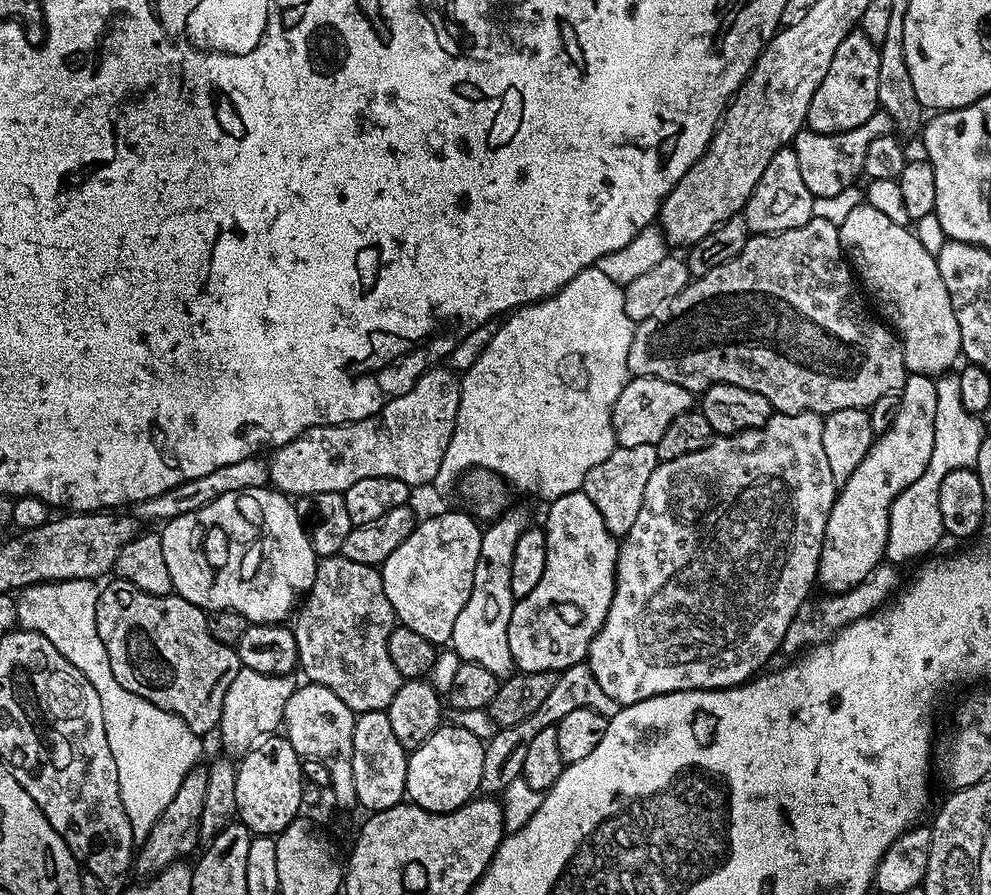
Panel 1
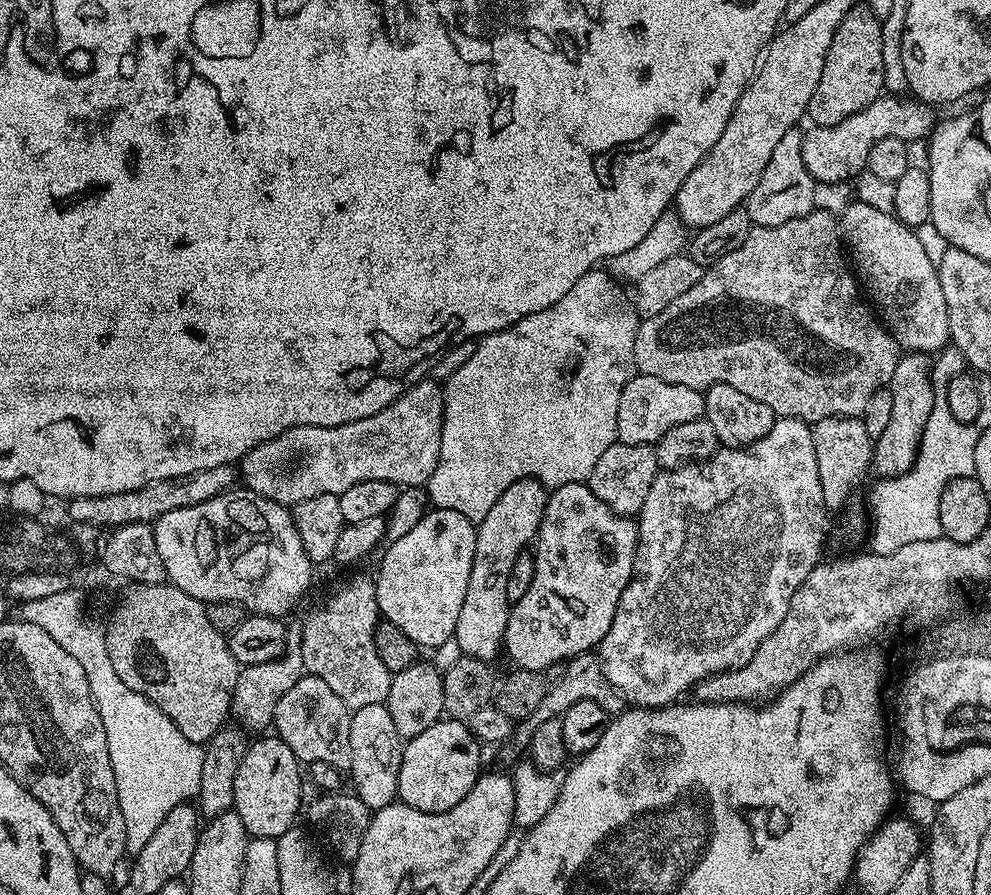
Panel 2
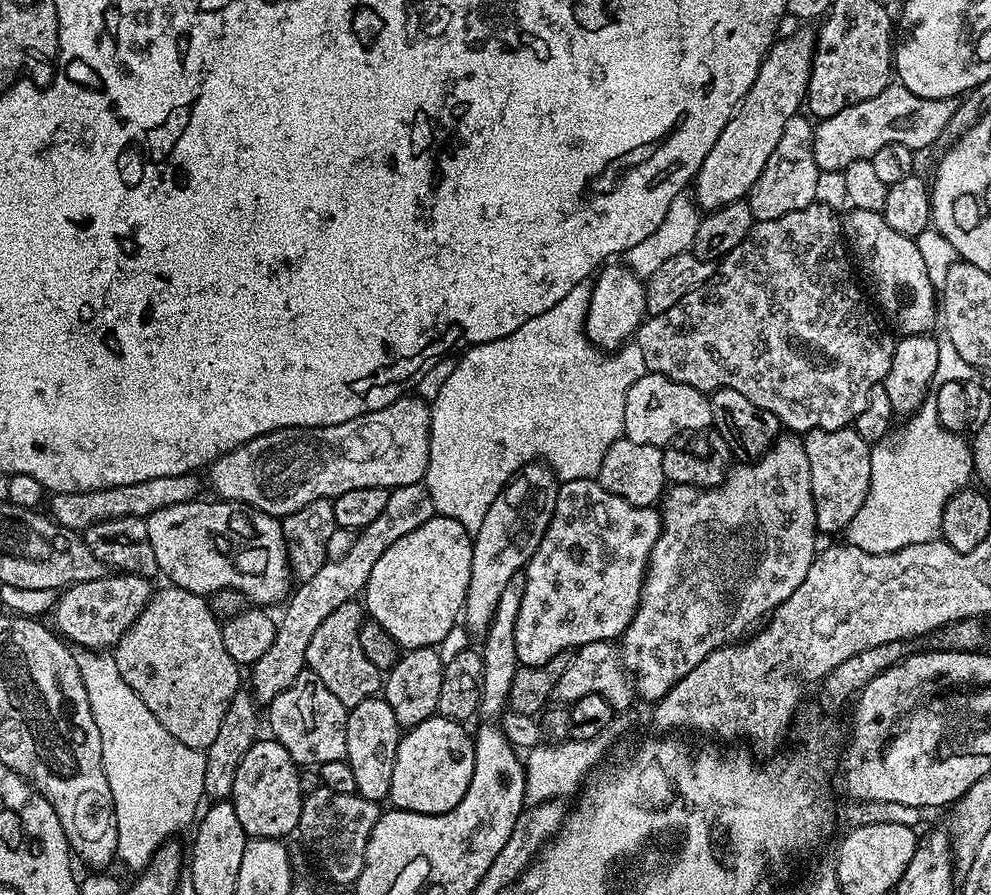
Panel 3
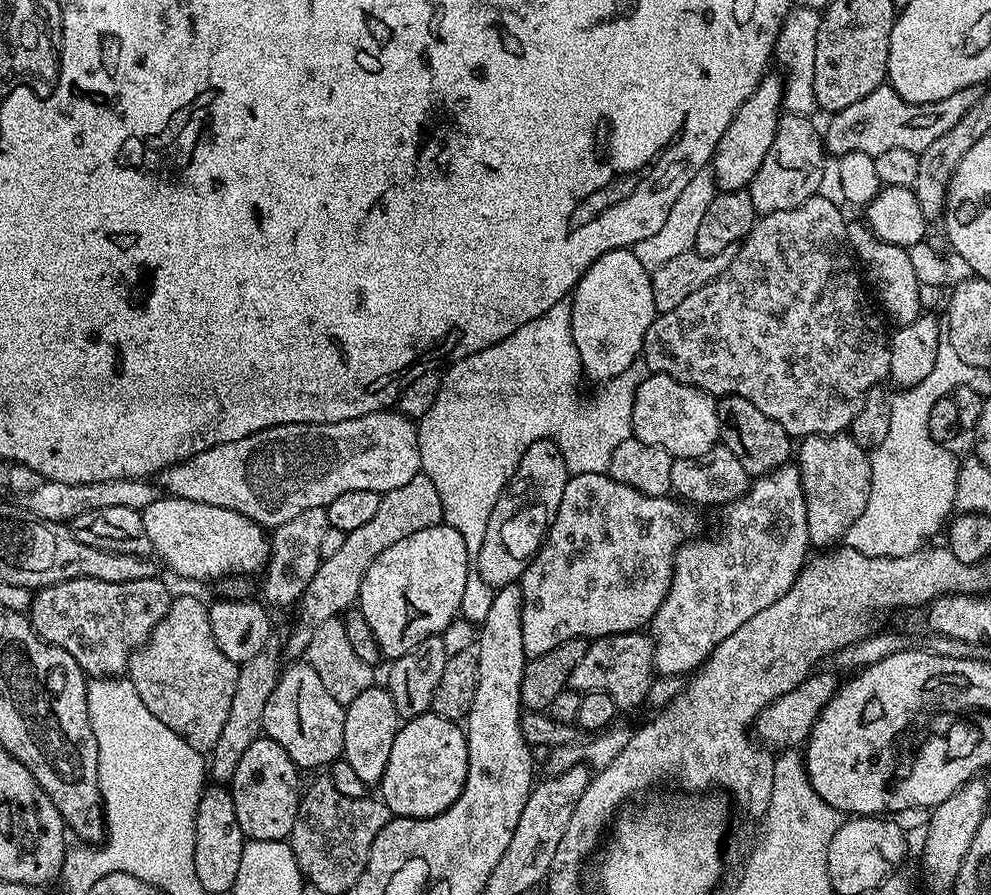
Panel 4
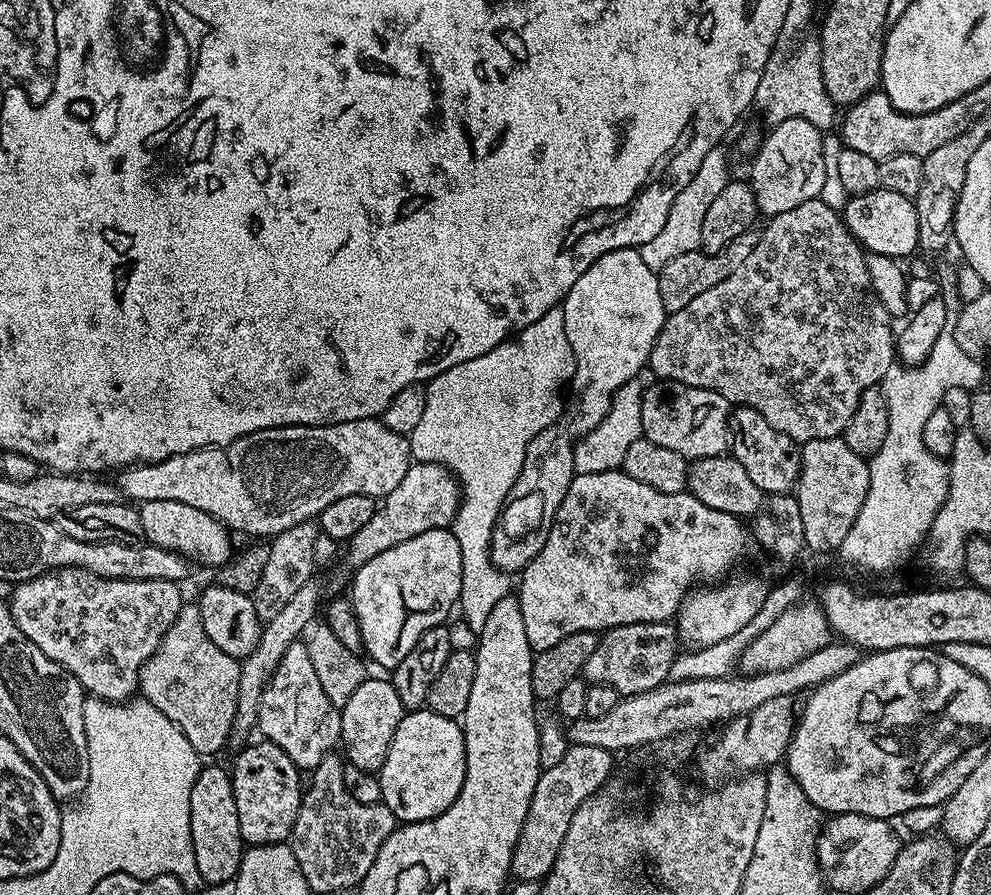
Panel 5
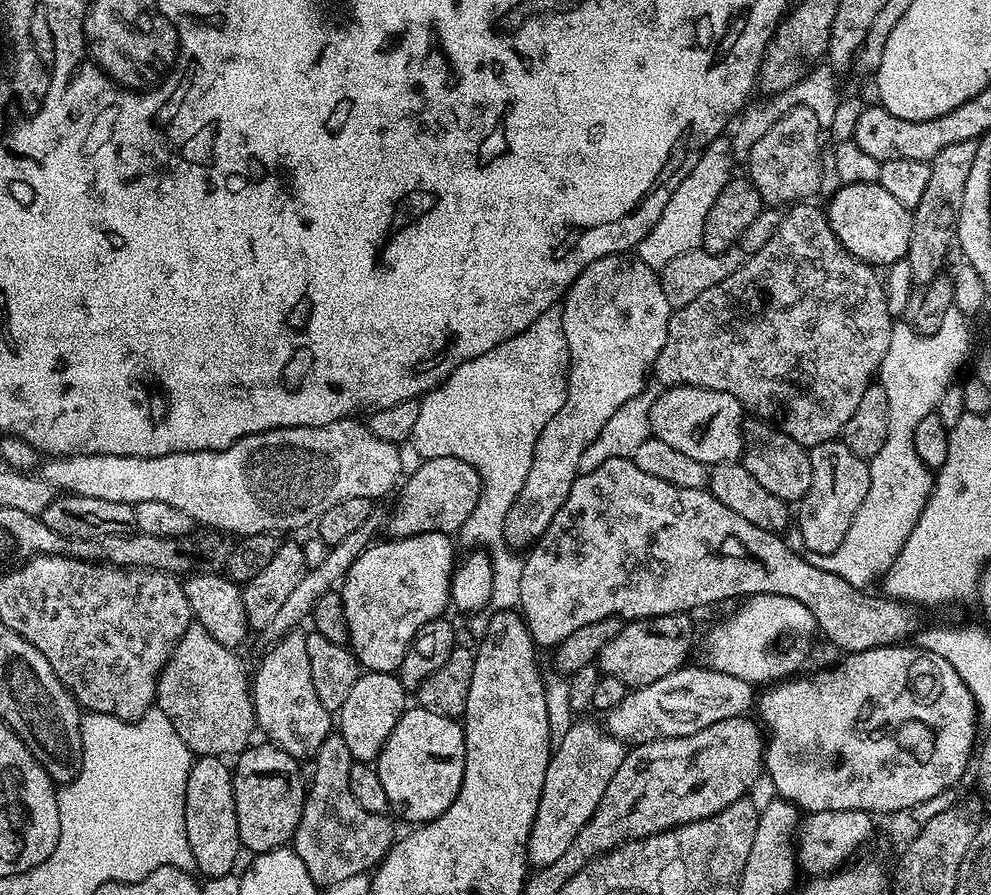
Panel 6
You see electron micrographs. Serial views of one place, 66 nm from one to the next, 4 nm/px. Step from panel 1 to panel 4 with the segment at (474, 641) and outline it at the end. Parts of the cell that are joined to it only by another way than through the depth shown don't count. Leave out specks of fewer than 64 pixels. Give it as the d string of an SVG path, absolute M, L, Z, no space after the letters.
M539 440L531 444L522 454L516 475L504 487L504 493L496 497L496 505L490 514L490 522L486 522L486 539L474 558L475 571L482 577L485 584L491 584L493 589L498 589L503 584L514 584L528 569L528 562L535 556L536 551L546 539L548 525L556 516L558 502L562 502L562 490L568 485L569 471L564 464L563 454L553 440Z

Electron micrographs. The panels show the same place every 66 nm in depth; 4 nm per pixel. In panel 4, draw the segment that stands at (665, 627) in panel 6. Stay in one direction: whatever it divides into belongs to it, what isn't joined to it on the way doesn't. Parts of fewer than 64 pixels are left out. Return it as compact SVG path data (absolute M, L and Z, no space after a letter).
M640 630L619 632L613 636L597 636L589 643L586 654L582 654L578 666L574 666L574 674L570 674L568 679L568 688L581 694L610 694L620 710L643 705L654 679L653 651L651 635Z

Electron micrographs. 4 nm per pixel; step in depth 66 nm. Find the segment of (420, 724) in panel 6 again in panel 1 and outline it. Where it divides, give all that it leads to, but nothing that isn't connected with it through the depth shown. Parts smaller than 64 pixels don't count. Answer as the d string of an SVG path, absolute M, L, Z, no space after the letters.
M449 723L436 729L422 746L418 746L408 757L406 766L406 796L411 803L427 812L453 812L467 804L480 792L480 783L484 777L485 741L474 738L470 730L462 730L457 724Z

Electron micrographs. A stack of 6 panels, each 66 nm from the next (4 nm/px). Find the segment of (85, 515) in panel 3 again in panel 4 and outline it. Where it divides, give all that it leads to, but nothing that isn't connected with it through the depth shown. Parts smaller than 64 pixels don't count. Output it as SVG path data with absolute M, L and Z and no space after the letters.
M148 478L107 480L89 484L67 484L44 479L36 490L23 497L22 504L32 516L59 524L71 522L78 514L86 514L86 510L103 510L106 506L130 506L130 510L143 512L146 506L150 506L150 502L159 500L162 495L161 489L152 483Z

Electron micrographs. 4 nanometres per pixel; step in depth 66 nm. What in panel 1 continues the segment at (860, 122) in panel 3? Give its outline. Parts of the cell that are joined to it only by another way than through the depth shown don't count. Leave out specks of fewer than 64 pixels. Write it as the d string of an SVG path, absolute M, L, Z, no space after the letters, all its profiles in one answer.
M877 110L862 126L854 126L854 130L846 130L838 134L818 134L811 130L802 130L791 143L794 154L798 154L798 167L806 182L806 190L815 198L830 198L830 194L838 194L841 190L853 187L856 179L861 179L866 162L866 150L874 138L889 135L893 131L893 121L888 112Z

